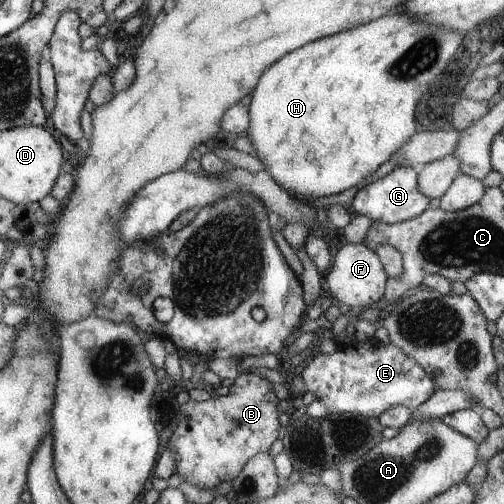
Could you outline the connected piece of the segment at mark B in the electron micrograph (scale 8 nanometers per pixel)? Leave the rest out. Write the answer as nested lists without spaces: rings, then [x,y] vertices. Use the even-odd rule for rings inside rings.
[[[240,372],[229,389],[226,397],[216,396],[205,402],[190,400],[182,405],[178,425],[170,436],[169,444],[176,454],[175,473],[200,489],[232,481],[241,474],[250,458],[268,453],[272,443],[285,434],[285,427],[279,420],[280,400],[266,378]]]

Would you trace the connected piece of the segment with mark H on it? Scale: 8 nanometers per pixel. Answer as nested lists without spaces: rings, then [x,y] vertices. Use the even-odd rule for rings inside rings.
[[[397,8],[370,23],[317,39],[298,48],[297,51],[286,54],[273,67],[269,67],[265,71],[257,84],[257,88],[254,88],[252,92],[252,103],[246,107],[249,110],[247,136],[250,137],[254,145],[257,158],[265,166],[265,171],[270,173],[273,180],[291,196],[309,203],[316,197],[338,195],[362,182],[363,178],[370,176],[380,165],[391,160],[391,157],[412,138],[414,126],[416,126],[416,118],[414,118],[416,104],[430,90],[430,86],[436,81],[436,78],[448,67],[448,62],[453,59],[458,48],[460,48],[460,44],[462,44],[462,38],[464,38],[464,34],[460,34],[460,31],[425,23],[422,19],[409,15],[404,8]]]

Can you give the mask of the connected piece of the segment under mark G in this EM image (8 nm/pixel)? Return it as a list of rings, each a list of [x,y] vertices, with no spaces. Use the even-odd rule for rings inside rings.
[[[398,167],[384,178],[363,186],[352,202],[354,215],[366,216],[385,224],[402,223],[422,215],[428,209],[430,198],[419,190],[419,177],[412,167]]]

